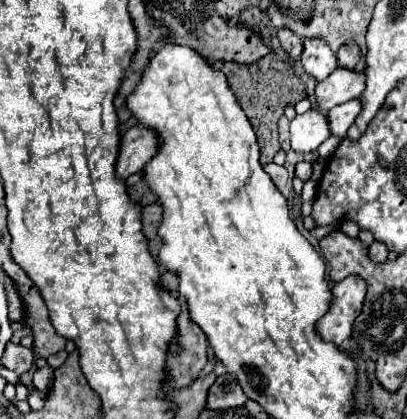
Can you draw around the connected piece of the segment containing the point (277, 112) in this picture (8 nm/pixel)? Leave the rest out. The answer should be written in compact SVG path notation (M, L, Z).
M275 53L265 55L253 65L239 65L239 63L213 63L215 69L223 71L229 83L229 89L233 91L237 103L245 111L257 139L261 145L261 163L271 163L275 153L281 149L279 135L277 135L277 121L283 115L283 109L287 103L297 103L303 97L307 97L305 83L301 77L295 75L293 67L285 61L281 61Z

